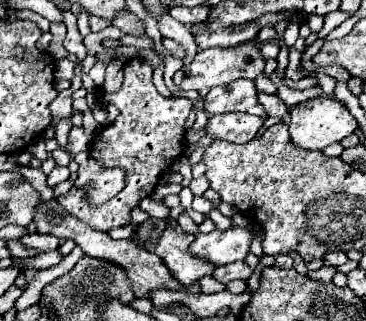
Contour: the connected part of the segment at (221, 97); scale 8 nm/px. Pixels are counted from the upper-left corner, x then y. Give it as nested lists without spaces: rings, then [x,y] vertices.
[[[248,80],[230,82],[228,86],[212,88],[206,94],[204,102],[206,102],[206,112],[210,116],[226,114],[226,112],[248,112],[264,120],[268,118],[268,114],[264,112],[264,108],[256,98],[256,86],[252,86],[252,82]]]

